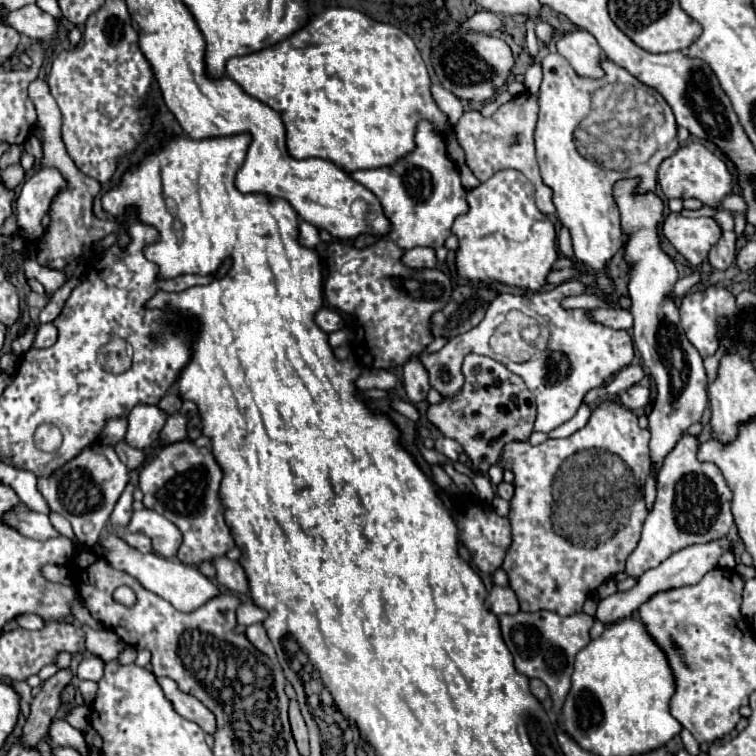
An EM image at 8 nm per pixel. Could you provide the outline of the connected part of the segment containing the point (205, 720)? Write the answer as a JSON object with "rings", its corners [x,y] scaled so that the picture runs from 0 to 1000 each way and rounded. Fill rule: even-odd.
{"rings":[[[208,898],[218,914],[218,919],[224,922],[224,927],[229,930],[229,935],[234,938],[234,943],[250,954],[258,954],[271,970],[276,972],[284,972],[287,967],[287,954],[284,954],[284,946],[263,927],[258,925],[255,919],[247,919],[242,914],[234,911],[234,906],[226,901],[226,898]]]}

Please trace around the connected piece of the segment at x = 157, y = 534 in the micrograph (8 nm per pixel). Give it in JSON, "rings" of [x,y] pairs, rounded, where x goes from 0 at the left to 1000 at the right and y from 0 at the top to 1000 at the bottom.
{"rings":[[[187,673],[179,676],[173,684],[173,692],[168,702],[184,702],[200,713],[202,729],[216,737],[231,737],[242,708],[239,702],[216,681],[210,681],[202,673]]]}

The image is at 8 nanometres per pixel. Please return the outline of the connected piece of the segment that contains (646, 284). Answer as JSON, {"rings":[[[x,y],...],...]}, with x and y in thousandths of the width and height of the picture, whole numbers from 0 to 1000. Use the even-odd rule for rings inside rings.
{"rings":[[[837,237],[819,239],[813,245],[813,263],[821,276],[824,306],[832,311],[827,343],[837,351],[832,361],[832,393],[837,398],[832,411],[840,422],[837,454],[848,467],[853,488],[869,507],[869,528],[858,546],[858,597],[869,631],[880,602],[917,560],[927,557],[927,549],[935,541],[935,493],[927,470],[906,446],[898,425],[898,409],[882,393],[896,372],[896,356],[888,340],[872,327],[869,295],[877,282],[877,269],[869,258],[837,258],[840,242],[843,239]]]}

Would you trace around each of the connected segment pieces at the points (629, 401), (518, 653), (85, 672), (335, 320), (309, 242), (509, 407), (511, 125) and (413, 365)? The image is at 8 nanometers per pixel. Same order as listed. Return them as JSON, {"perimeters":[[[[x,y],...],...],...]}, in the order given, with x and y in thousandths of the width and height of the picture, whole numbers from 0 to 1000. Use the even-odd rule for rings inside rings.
{"perimeters":[[[[837,509],[827,520],[819,522],[819,530],[835,544],[843,544],[843,541],[848,544],[858,533],[858,515],[851,509]]],[[[687,808],[681,813],[660,816],[668,853],[681,872],[681,885],[700,898],[708,896],[724,906],[726,919],[731,925],[731,940],[737,948],[742,948],[745,927],[755,911],[758,869],[782,848],[779,832],[782,832],[784,821],[787,819],[779,816],[776,811],[742,816],[742,813],[726,811],[726,808],[710,808],[710,811]]],[[[115,866],[102,885],[102,896],[131,901],[136,896],[136,885],[139,885],[139,874],[131,866]]],[[[425,406],[417,417],[417,427],[430,438],[430,440],[438,440],[438,438],[446,438],[451,435],[456,427],[454,422],[448,425],[448,414],[443,409],[435,409],[435,406]],[[451,427],[451,430],[448,430]]],[[[401,292],[401,295],[396,298],[396,321],[398,321],[401,327],[417,327],[422,319],[425,319],[425,316],[422,316],[419,303],[417,303],[414,298],[409,298],[409,295]]],[[[620,467],[612,478],[615,507],[599,525],[586,525],[583,533],[567,536],[565,554],[583,570],[583,575],[612,589],[626,618],[636,626],[660,607],[665,591],[676,583],[697,583],[710,552],[708,525],[700,520],[694,504],[676,493],[665,480]]],[[[692,123],[692,126],[684,126],[676,134],[665,136],[644,157],[636,155],[634,147],[612,149],[612,155],[607,157],[607,163],[602,165],[602,181],[604,181],[607,192],[615,197],[620,224],[626,226],[626,231],[636,242],[642,242],[657,226],[679,221],[679,224],[689,226],[708,245],[708,253],[710,253],[710,276],[716,282],[721,282],[721,284],[731,284],[734,282],[731,253],[716,239],[710,210],[708,210],[705,173],[708,173],[708,163],[710,163],[710,147],[713,147],[710,131],[700,128],[697,123]]],[[[546,470],[536,483],[533,483],[533,507],[536,507],[536,517],[538,525],[552,533],[560,530],[565,525],[567,517],[567,496],[562,483],[557,480],[554,470]]]]}

